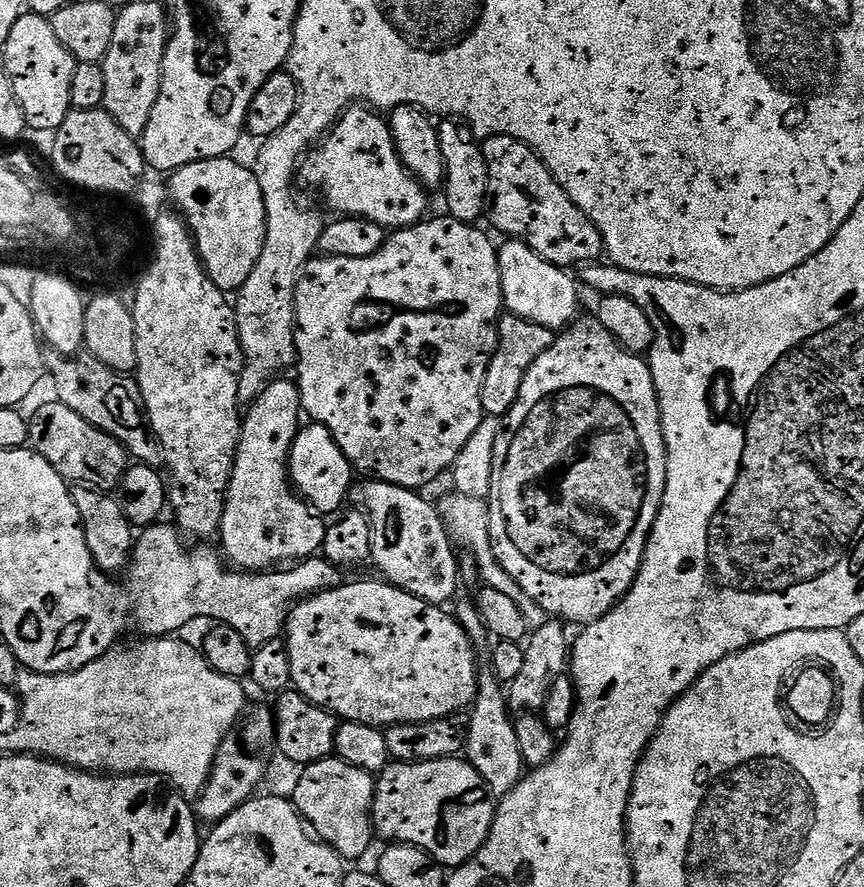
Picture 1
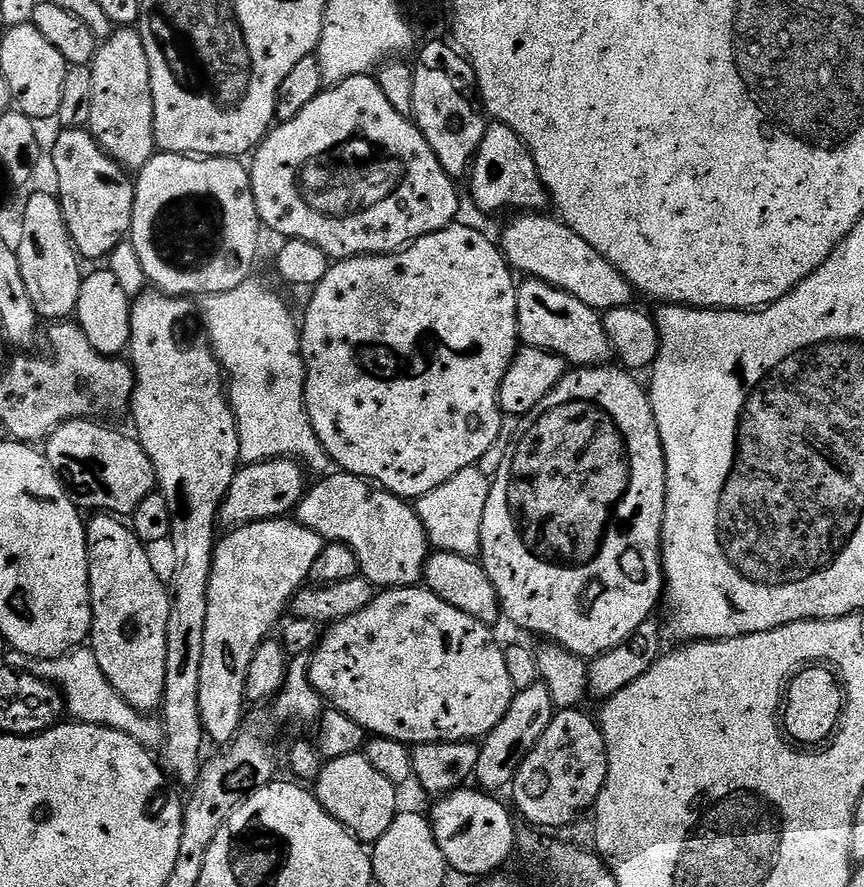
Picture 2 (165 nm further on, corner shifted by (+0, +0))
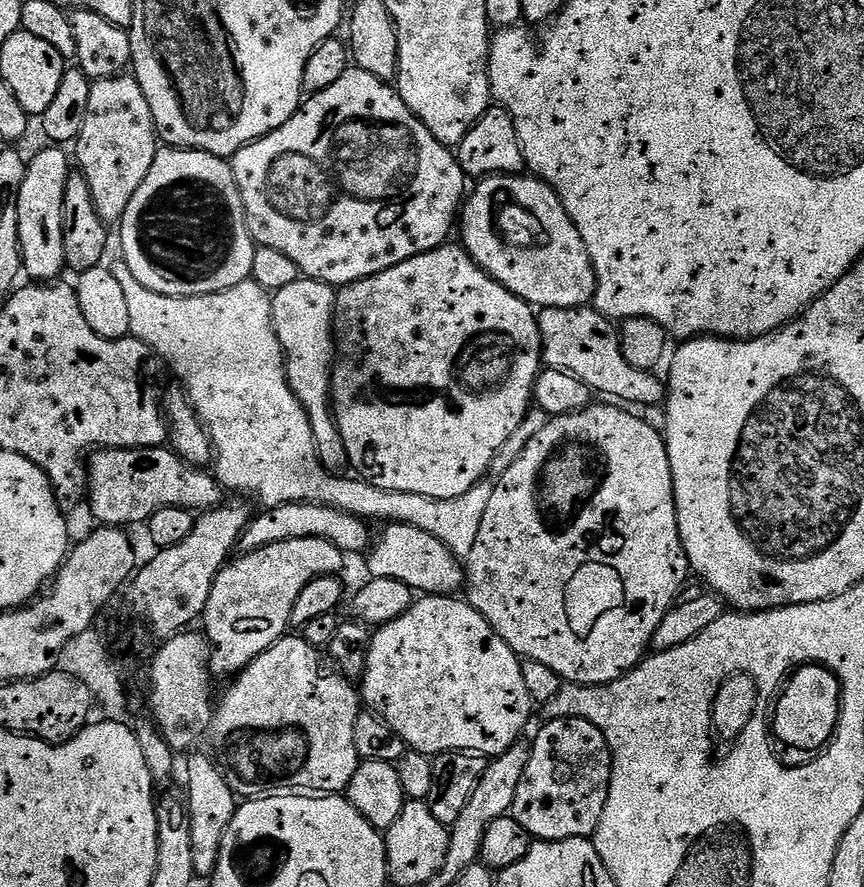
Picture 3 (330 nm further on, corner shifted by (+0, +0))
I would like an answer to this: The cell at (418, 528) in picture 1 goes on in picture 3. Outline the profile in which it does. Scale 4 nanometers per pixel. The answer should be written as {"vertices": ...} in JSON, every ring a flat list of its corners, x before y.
{"vertices":[[283,504,257,511,248,521,246,530,240,535,238,548,241,553,253,552,262,546,274,546,274,542,290,542,294,538,317,536,338,546,345,554,360,551,363,553,370,544,368,528,369,525,360,517,351,516,350,513,337,508,327,508,321,504]]}

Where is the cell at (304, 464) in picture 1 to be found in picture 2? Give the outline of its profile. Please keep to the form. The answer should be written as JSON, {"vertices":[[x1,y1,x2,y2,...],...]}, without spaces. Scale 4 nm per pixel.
{"vertices":[[287,458,264,460,260,464,241,467,234,482,230,482,226,498,220,504,219,523,228,524,227,527,233,529,259,520,279,520,295,513,306,491,303,471,305,469,297,461]]}

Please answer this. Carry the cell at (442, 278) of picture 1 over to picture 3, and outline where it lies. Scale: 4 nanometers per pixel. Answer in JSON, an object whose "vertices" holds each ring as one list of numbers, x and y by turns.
{"vertices":[[445,242,406,262,398,262,398,266,390,266,390,270,382,270,370,278,343,285,336,294,336,312,332,316,336,355,332,366,332,410,336,417,336,428,342,434,342,442,346,442,351,471,359,479,387,492,422,494,426,498,458,498,458,494,466,494,470,486,480,483,489,475,494,454,502,450,506,438,518,430,522,418,526,418,534,404,532,391,542,371,544,351,540,322,533,305,503,288,472,261,472,255,464,247,452,243]]}

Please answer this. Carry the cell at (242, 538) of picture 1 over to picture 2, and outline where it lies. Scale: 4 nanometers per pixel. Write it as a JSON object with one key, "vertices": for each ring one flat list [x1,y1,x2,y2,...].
{"vertices":[[292,518,242,524,227,534,229,536,217,543,216,550,212,554,206,606,206,635,202,641,202,674,198,678,200,721,204,727,205,737,211,743,213,740,216,746,230,743,239,732,240,723,246,715,244,704,246,705,248,694,250,662,258,646,273,635,274,629,289,611,293,596,305,587,310,566,314,566,318,554,322,554,326,543,317,532,296,523]]}

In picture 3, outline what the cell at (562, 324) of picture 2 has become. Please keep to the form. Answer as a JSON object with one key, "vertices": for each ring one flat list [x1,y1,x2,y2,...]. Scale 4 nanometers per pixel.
{"vertices":[[595,307,546,308,539,313,538,319,544,351,542,360,547,367,574,374,574,378,586,382,586,386,591,388,593,393,600,395,601,392,604,395,601,397,611,398,628,406,660,406,665,403,665,381,661,377,659,380,652,372,643,372,626,362,617,325,597,312]]}

